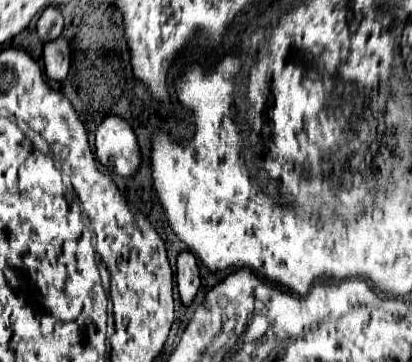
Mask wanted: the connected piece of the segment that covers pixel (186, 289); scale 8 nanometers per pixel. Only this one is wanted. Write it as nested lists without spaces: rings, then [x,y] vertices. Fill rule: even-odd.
[[[189,251],[179,253],[175,277],[177,277],[177,289],[181,295],[181,301],[185,307],[189,307],[199,291],[199,267],[193,253]]]

